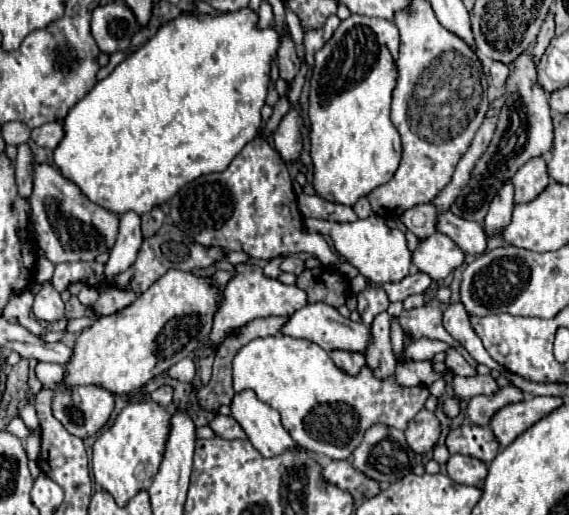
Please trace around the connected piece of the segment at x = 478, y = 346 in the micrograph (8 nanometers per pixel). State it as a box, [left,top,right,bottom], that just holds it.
[443,302,504,372]

